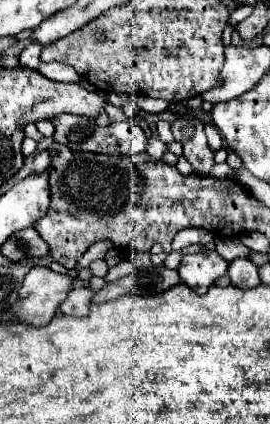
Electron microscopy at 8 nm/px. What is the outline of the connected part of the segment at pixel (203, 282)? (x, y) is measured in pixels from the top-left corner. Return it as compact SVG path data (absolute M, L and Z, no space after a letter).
M215 250L187 254L179 266L181 282L197 294L205 294L207 288L221 276L227 274L229 262L223 260Z

